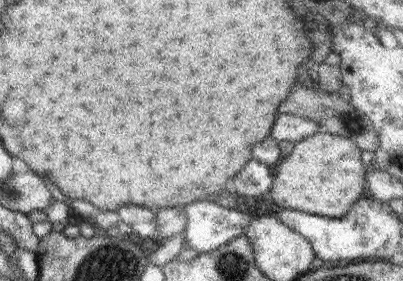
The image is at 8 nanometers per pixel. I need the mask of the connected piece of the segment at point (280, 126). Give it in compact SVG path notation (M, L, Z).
M279 113L275 124L273 124L270 135L279 143L281 140L286 140L291 143L299 142L301 139L313 136L317 132L322 132L324 129L307 118L299 116L291 116L291 114Z

